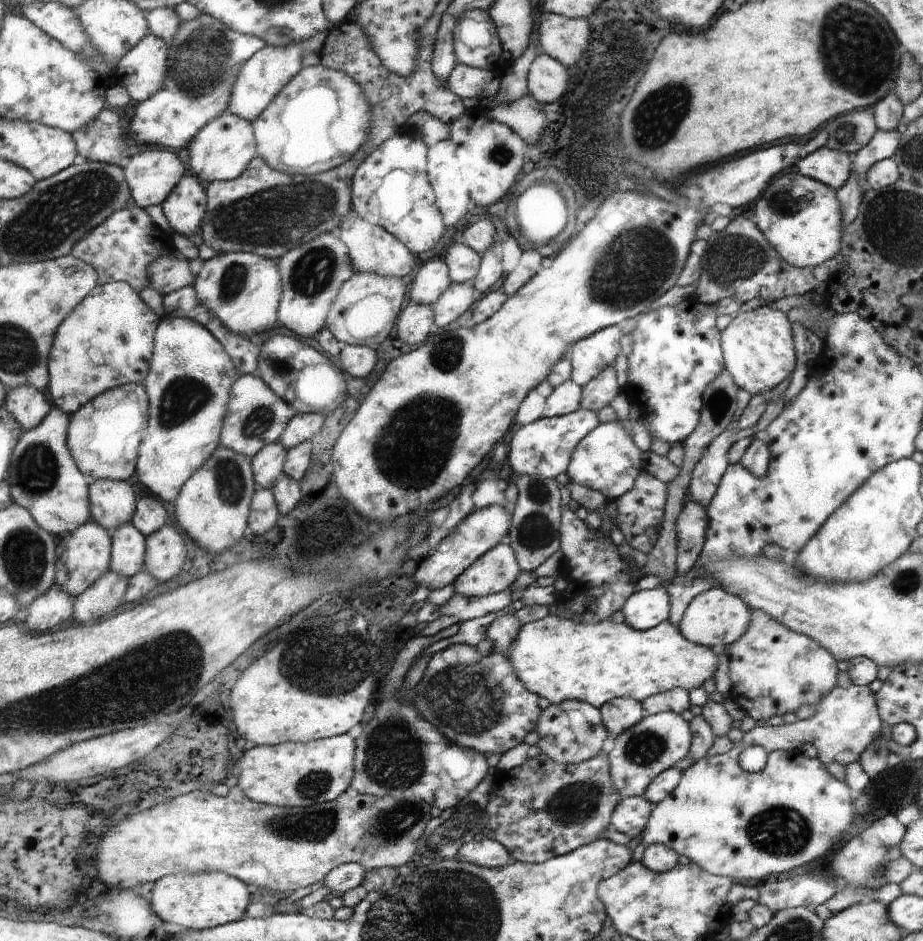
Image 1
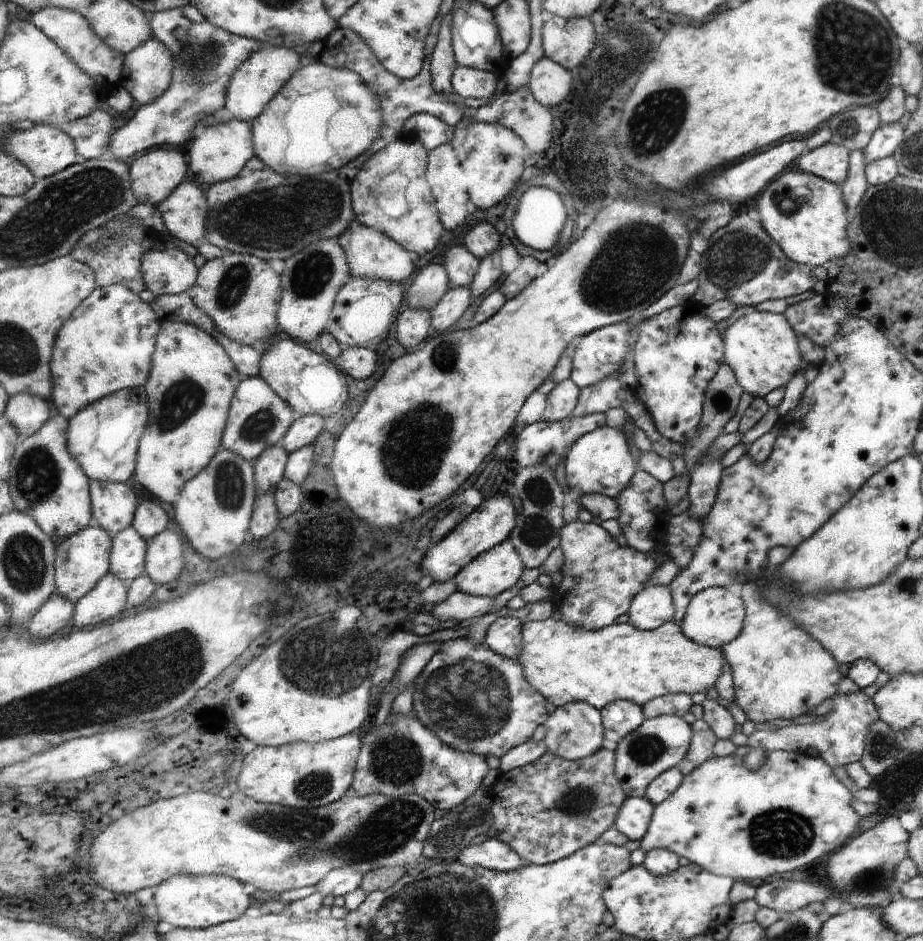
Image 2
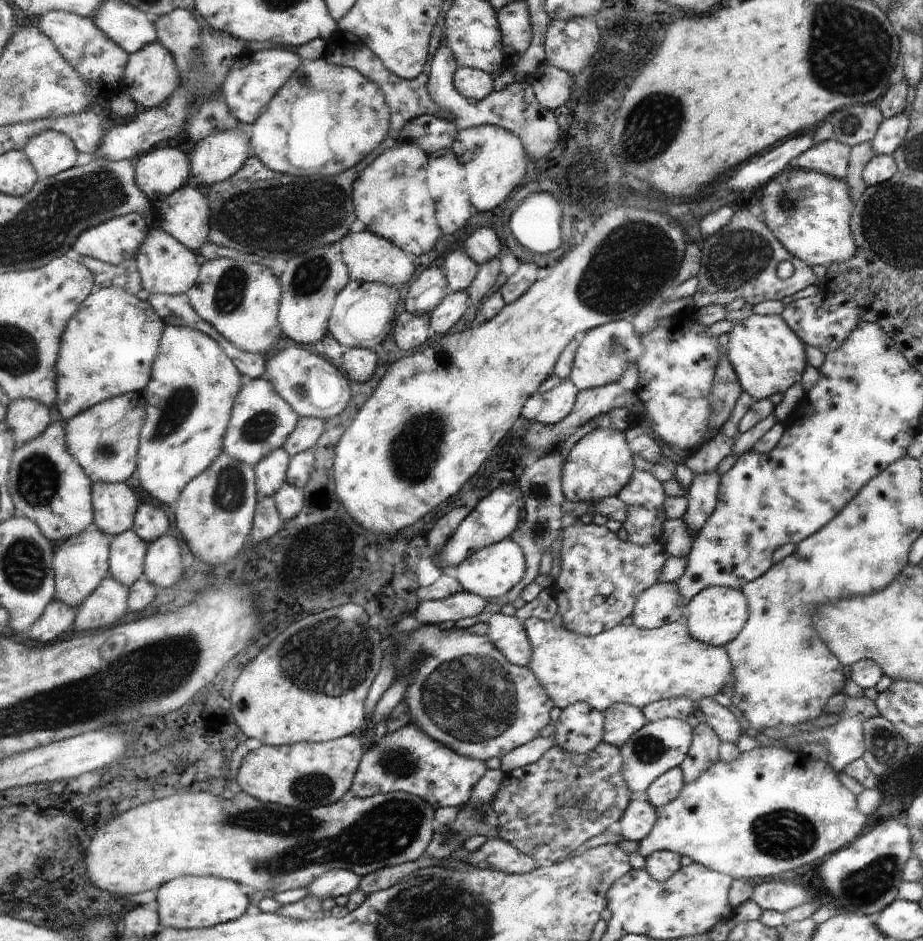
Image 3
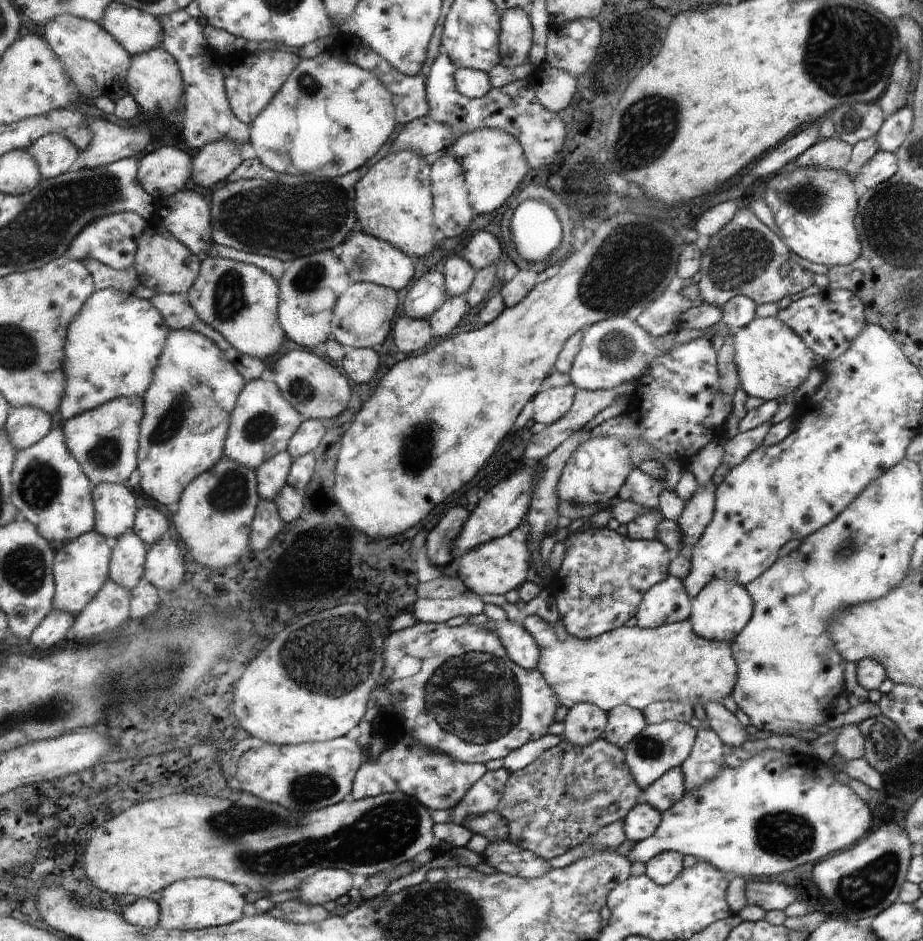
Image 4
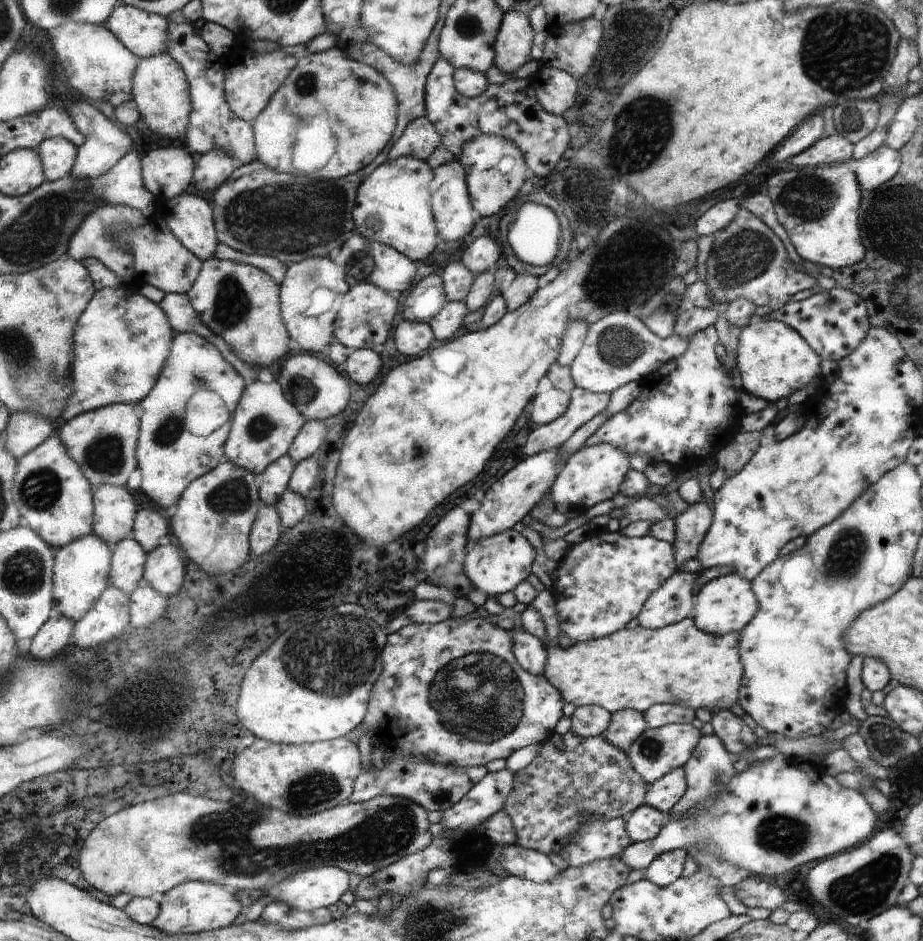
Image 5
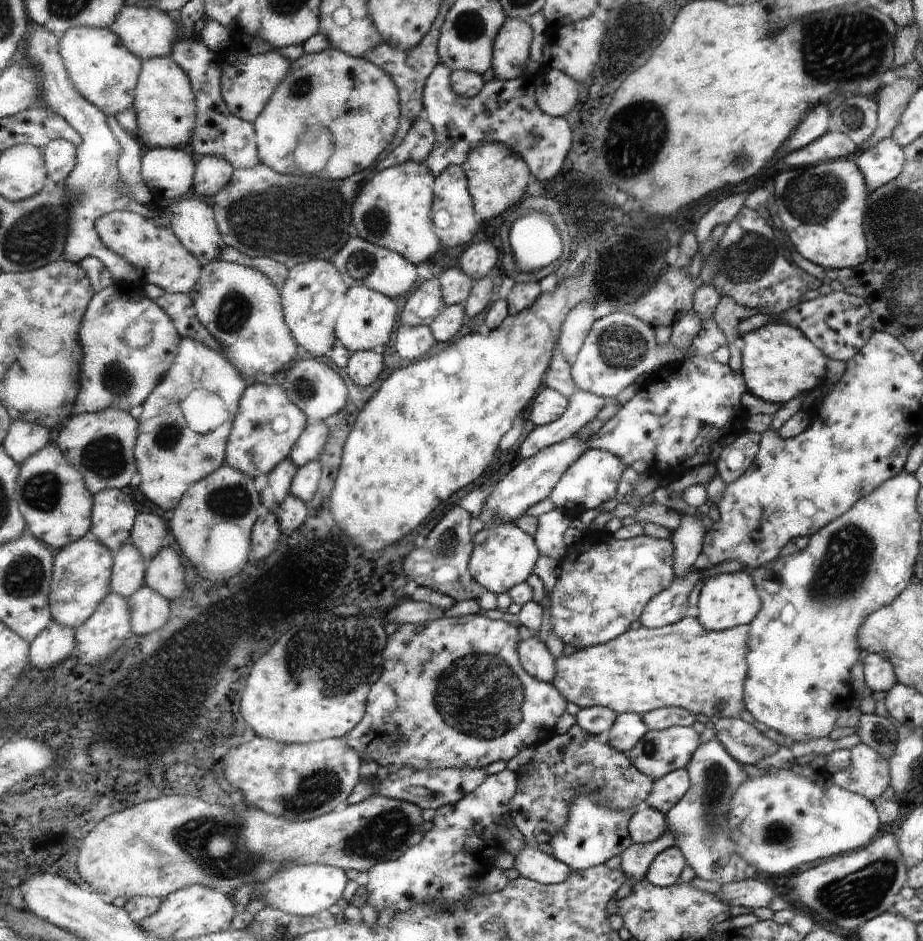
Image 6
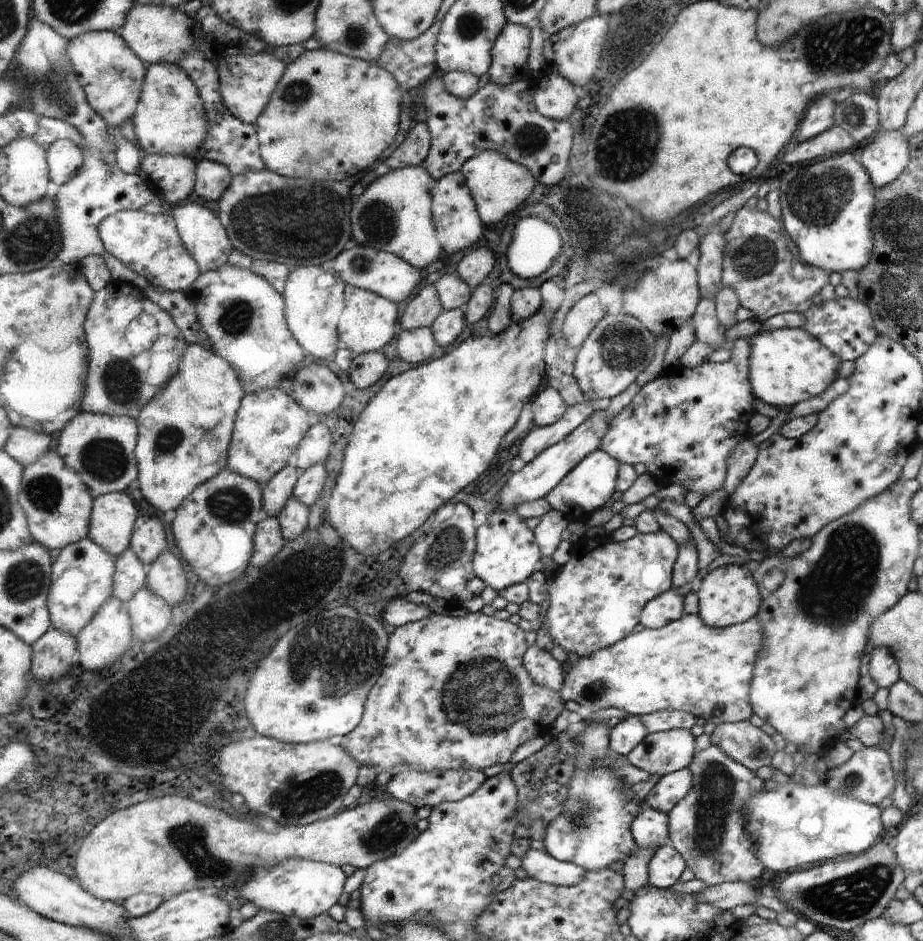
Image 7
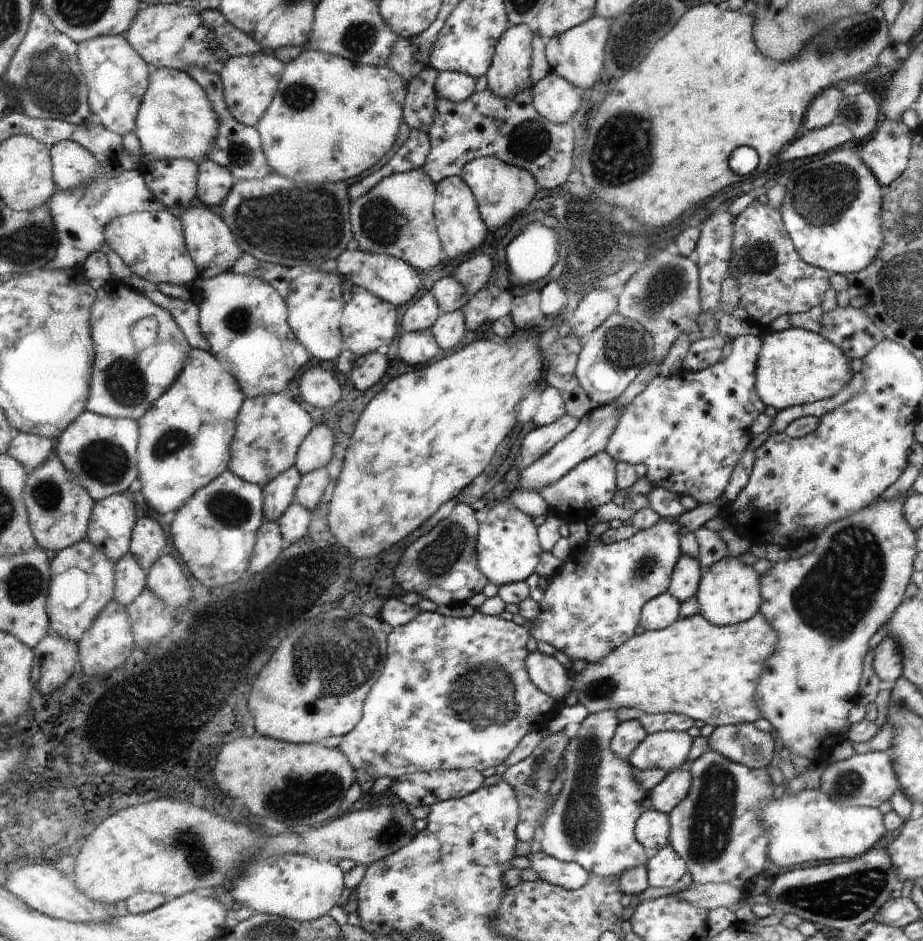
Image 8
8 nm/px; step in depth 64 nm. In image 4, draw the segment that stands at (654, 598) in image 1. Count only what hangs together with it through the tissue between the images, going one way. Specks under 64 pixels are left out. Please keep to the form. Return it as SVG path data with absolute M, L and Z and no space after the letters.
M669 576L655 588L643 592L637 606L637 628L653 630L665 624L677 624L689 620L691 612L689 594L685 594L685 584L679 576Z

